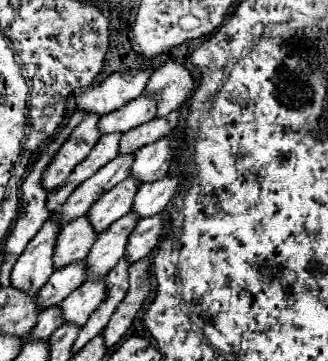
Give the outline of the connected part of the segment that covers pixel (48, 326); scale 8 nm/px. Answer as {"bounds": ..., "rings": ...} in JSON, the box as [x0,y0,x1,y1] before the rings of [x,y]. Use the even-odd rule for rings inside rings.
{"bounds":[30,305,64,339],"rings":[[[52,305],[52,309],[44,309],[40,313],[38,325],[30,333],[30,339],[48,339],[62,323],[64,323],[64,317],[60,317],[60,305]]]}

